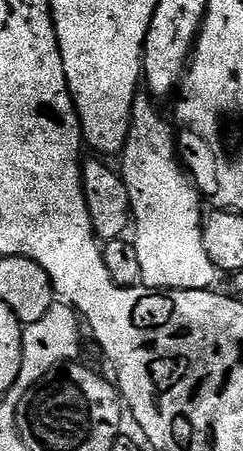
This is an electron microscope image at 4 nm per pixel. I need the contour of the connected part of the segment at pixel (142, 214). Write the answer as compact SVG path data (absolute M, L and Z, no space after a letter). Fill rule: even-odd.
M137 93L130 112L128 139L118 158L120 161L118 173L120 179L126 184L126 192L132 201L131 217L134 219L134 230L136 226L134 245L138 252L138 260L142 264L143 277L146 282L148 278L147 285L149 287L152 285L153 291L180 290L180 278L184 278L184 282L192 282L192 290L206 290L217 285L215 282L218 271L201 241L202 214L196 211L201 199L198 197L198 190L193 179L189 177L182 165L182 158L178 153L177 135L172 135L171 124L160 115L160 110L156 105L158 105L157 99L151 93ZM188 242L196 242L192 246L192 250L196 254L184 254L188 250ZM181 264L192 266L192 278L188 278L188 270L184 270L184 274L180 274L180 270L176 270L176 266Z

